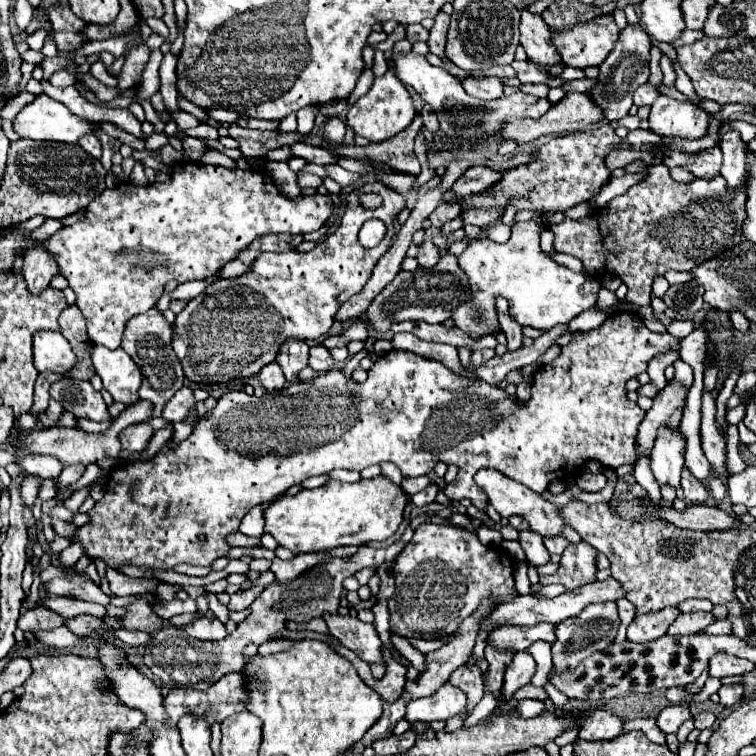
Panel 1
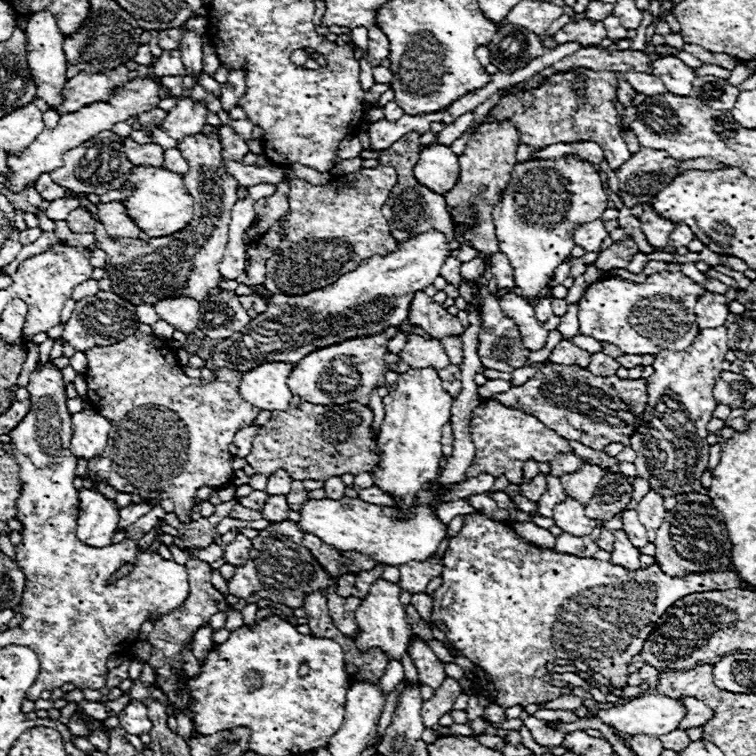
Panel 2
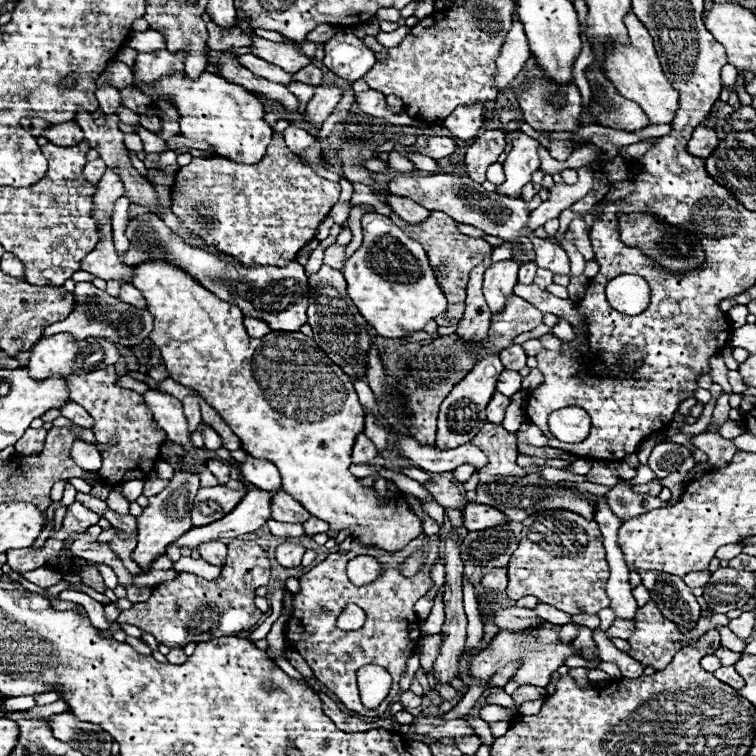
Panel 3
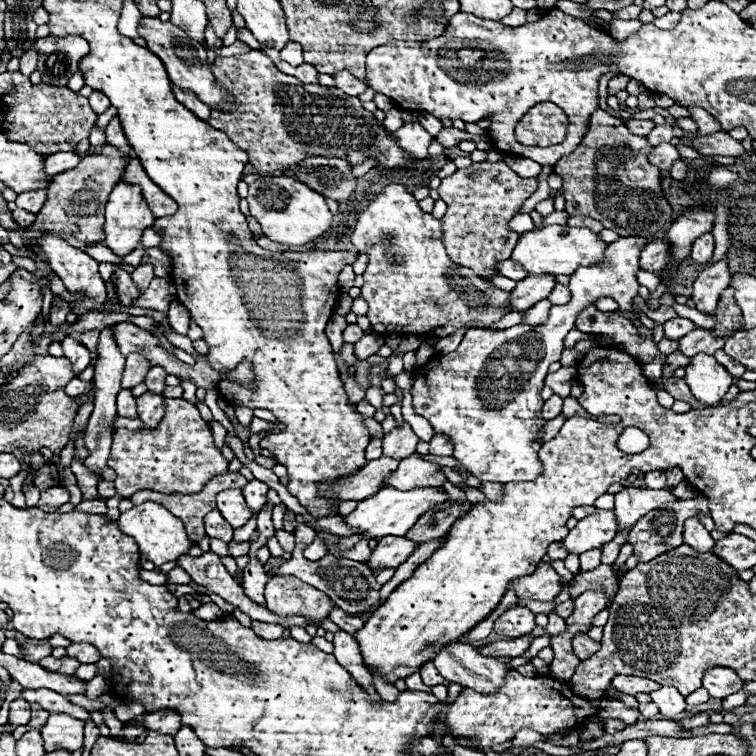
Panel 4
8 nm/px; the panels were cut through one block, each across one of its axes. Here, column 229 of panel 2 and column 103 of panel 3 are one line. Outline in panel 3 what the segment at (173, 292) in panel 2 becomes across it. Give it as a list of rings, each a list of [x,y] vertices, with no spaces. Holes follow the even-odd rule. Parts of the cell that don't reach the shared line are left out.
[[[106,168],[106,172],[102,174],[102,180],[96,184],[96,194],[92,198],[94,200],[92,218],[96,220],[96,224],[110,222],[114,204],[122,194],[124,194],[124,184],[120,176],[116,174],[114,168]]]

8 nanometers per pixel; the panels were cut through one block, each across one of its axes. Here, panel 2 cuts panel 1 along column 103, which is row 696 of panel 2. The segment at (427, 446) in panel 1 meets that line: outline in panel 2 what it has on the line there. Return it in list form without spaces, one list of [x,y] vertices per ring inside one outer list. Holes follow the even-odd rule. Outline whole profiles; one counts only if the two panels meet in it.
[[[466,514],[464,516],[464,526],[460,528],[460,532],[450,540],[448,550],[444,552],[442,558],[442,586],[434,592],[434,608],[432,608],[432,616],[434,622],[444,630],[446,640],[458,650],[462,652],[468,660],[472,660],[476,666],[480,666],[490,682],[496,686],[498,690],[498,700],[496,704],[502,708],[510,708],[510,706],[528,706],[528,704],[536,704],[536,702],[548,702],[560,696],[560,688],[552,686],[540,678],[536,678],[536,670],[546,666],[548,662],[556,660],[556,658],[570,658],[570,660],[580,660],[586,666],[590,666],[594,672],[602,674],[604,678],[608,678],[614,686],[626,686],[628,680],[628,662],[640,654],[640,648],[644,646],[644,640],[648,638],[648,634],[652,632],[652,628],[656,626],[656,620],[680,598],[692,594],[692,592],[710,592],[710,590],[730,590],[730,588],[740,588],[740,576],[730,570],[730,572],[716,572],[716,574],[692,574],[686,578],[670,578],[666,576],[658,564],[652,564],[648,568],[640,568],[636,572],[630,572],[622,566],[614,566],[612,562],[600,562],[596,558],[578,558],[578,556],[570,556],[570,554],[560,554],[552,548],[538,548],[534,544],[528,544],[524,538],[520,538],[512,526],[508,526],[506,522],[498,522],[488,518],[486,514]]]

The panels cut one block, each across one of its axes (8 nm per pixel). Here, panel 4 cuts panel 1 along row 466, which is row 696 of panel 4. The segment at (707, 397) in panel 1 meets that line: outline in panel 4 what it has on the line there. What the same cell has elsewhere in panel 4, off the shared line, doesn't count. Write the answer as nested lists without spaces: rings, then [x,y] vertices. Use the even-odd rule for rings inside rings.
[[[714,666],[704,672],[702,686],[708,690],[708,694],[712,698],[726,698],[726,696],[742,690],[744,682],[740,680],[740,676],[734,670]]]

